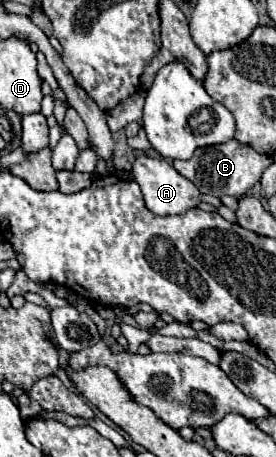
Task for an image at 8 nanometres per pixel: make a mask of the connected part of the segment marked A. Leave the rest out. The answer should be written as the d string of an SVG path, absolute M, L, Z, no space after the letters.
M145 155L137 157L133 163L133 175L135 175L135 181L139 183L139 187L143 191L143 199L145 199L147 209L155 215L183 215L185 211L189 211L201 203L199 189L189 179L185 179L165 159L159 159L159 157L151 159Z

